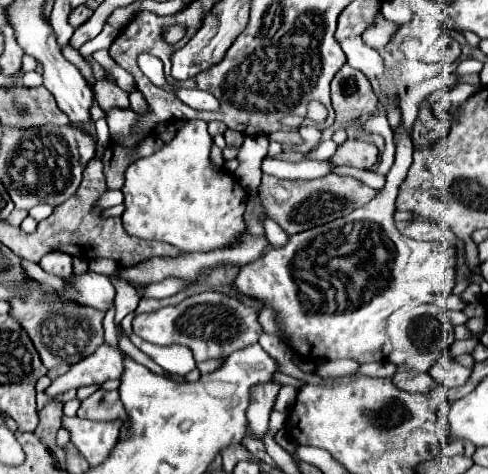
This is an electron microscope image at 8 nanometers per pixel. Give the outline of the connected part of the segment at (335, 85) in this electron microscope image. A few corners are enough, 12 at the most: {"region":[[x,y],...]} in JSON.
{"region":[[345,63],[331,81],[335,121],[373,115],[379,99]]}

